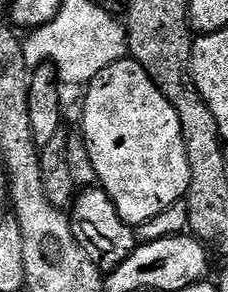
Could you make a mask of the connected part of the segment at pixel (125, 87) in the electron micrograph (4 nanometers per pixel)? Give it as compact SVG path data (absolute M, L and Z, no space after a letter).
M122 59L105 67L85 91L83 141L93 159L95 180L111 196L121 219L134 227L184 200L191 172L181 119L147 72L136 61Z

